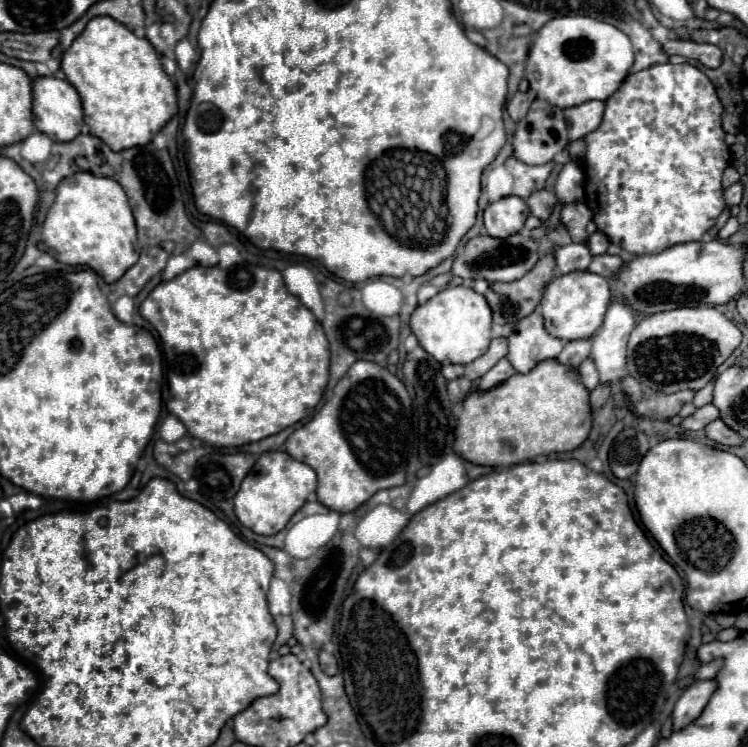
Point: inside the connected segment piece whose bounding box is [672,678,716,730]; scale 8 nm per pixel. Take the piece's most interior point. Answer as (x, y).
(696, 696)

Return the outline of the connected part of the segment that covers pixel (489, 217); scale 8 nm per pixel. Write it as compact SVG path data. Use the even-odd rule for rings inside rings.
M506 196L484 210L484 224L492 238L508 238L522 230L530 210L522 198Z

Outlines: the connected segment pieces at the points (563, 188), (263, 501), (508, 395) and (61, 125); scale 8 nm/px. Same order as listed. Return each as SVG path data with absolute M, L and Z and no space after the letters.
M576 162L564 164L556 178L556 196L562 204L580 200L584 194L584 170Z
M280 450L264 452L244 478L234 498L234 512L238 520L252 532L270 536L286 526L292 514L302 508L308 494L312 494L314 490L316 490L316 472L308 464L294 460L288 452Z
M544 360L528 374L514 374L500 386L476 390L464 400L454 452L480 466L512 466L540 454L574 450L592 428L588 396L576 370L556 360Z
M40 76L34 80L32 86L32 110L34 110L34 126L48 134L54 142L70 142L74 140L82 126L84 126L84 116L82 116L82 104L80 104L80 96L76 92L76 88L64 80L64 78L56 78L56 76Z

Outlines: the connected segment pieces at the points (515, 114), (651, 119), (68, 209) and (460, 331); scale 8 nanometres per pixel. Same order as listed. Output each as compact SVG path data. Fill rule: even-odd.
M516 92L514 98L512 98L512 100L508 102L508 106L506 106L510 118L512 118L514 122L518 122L520 118L524 118L524 114L528 114L528 108L530 108L532 100L534 100L534 96L530 96L530 94L522 94L522 92Z
M656 64L650 66L642 72L630 74L622 86L606 100L606 112L604 112L604 120L598 126L598 130L590 132L584 140L588 144L588 152L586 152L586 160L584 160L584 170L586 170L586 204L594 214L594 224L598 226L598 230L602 234L608 236L608 240L620 248L624 248L626 252L640 256L640 254L656 254L662 252L674 244L684 244L684 242L692 242L692 240L700 240L714 224L716 218L720 216L720 212L726 208L726 202L722 198L722 172L728 166L730 160L730 150L724 142L724 130L722 130L722 104L716 96L716 90L712 86L712 82L708 80L708 76L704 72L700 72L696 66L692 64Z
M76 172L64 178L58 184L58 194L56 194L54 204L46 214L46 220L42 226L40 248L50 252L58 262L64 262L70 266L90 266L96 274L104 278L104 282L108 284L116 282L130 266L138 262L136 222L134 222L134 216L132 216L132 210L130 210L130 204L122 186L112 178L94 176L90 172Z
M448 286L430 298L426 304L420 304L410 318L410 328L418 338L420 346L434 356L440 364L468 364L474 362L488 350L492 340L492 310L486 298L466 286Z

